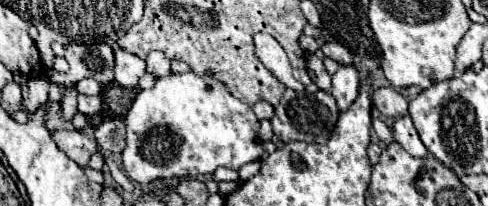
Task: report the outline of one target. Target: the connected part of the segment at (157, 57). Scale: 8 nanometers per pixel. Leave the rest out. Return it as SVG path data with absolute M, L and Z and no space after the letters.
M150 52L146 58L146 72L156 78L150 90L140 90L126 114L126 148L122 150L122 166L126 174L140 182L150 184L164 178L180 176L202 176L212 174L218 166L238 170L242 164L262 158L262 142L258 138L260 122L252 108L234 98L228 88L212 76L198 76L192 72L174 74L170 60L160 52Z

